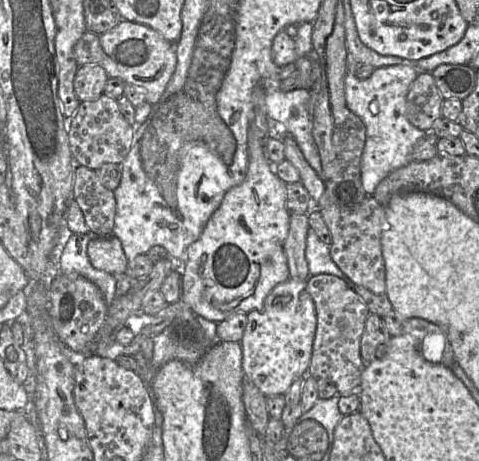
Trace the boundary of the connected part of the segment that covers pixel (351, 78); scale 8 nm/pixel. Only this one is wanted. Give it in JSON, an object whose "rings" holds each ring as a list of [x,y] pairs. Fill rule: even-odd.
{"rings":[[[394,65],[374,69],[365,80],[358,79],[354,67],[349,66],[345,76],[345,100],[351,112],[365,125],[365,146],[361,159],[361,183],[368,196],[372,196],[379,183],[392,171],[411,161],[415,144],[431,134],[413,126],[406,111],[409,88],[418,72],[405,65]]]}

